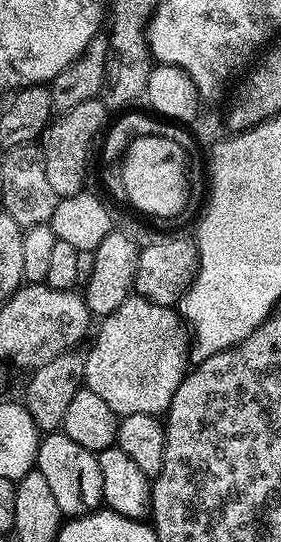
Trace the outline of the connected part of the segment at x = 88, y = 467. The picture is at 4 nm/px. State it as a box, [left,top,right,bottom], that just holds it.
[35,432,103,517]

